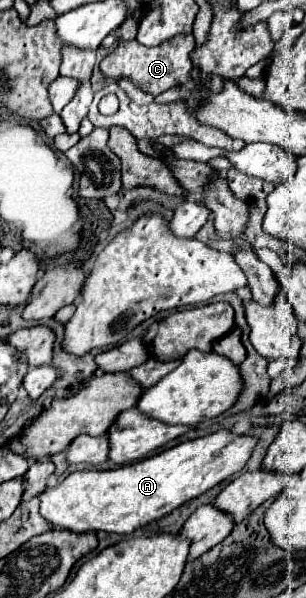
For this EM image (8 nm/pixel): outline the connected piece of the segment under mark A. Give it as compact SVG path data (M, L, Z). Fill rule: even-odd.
M219 430L115 470L77 470L55 488L45 488L39 494L39 514L53 528L77 534L99 530L131 534L239 472L251 456L253 444L255 440L251 436Z

